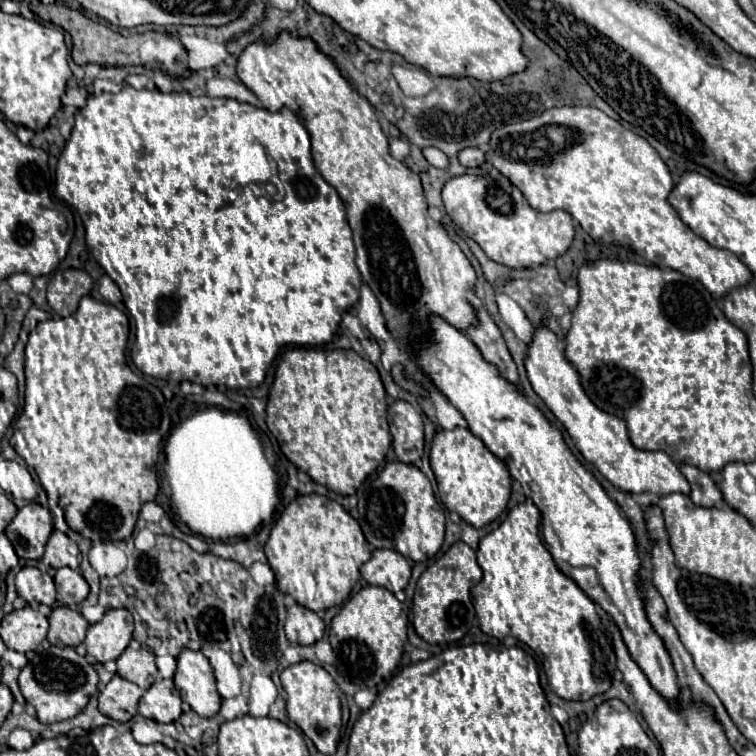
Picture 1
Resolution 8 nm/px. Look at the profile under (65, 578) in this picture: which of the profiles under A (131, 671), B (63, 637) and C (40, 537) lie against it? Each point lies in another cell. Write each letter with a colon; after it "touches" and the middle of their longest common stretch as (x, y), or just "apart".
A: apart
B: touches (67, 605)
C: apart

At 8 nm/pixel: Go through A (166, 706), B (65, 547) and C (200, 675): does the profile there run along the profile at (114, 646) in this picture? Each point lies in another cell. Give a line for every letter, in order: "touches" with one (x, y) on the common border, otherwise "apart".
A: apart
B: apart
C: apart

